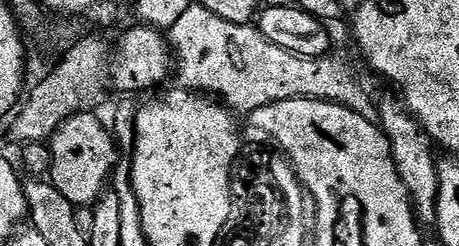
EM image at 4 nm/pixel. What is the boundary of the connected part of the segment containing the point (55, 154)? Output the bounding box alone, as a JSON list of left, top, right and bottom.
[49,112,117,207]

